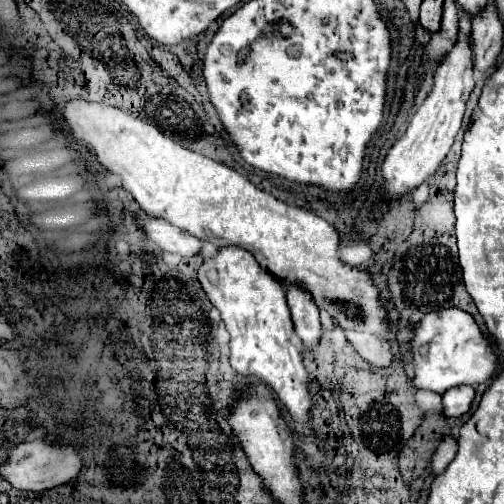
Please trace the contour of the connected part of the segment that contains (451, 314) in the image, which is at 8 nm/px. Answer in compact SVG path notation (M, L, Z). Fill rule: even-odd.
M450 307L440 311L436 317L438 317L436 323L428 331L422 331L420 321L412 325L412 333L414 333L410 339L410 349L414 349L412 385L416 389L430 389L440 395L444 393L442 397L444 415L448 419L456 419L470 411L476 395L474 387L486 383L496 373L498 357L494 355L488 339L480 333L470 313ZM424 347L428 347L426 353L424 353ZM456 385L472 385L472 387L456 387Z

